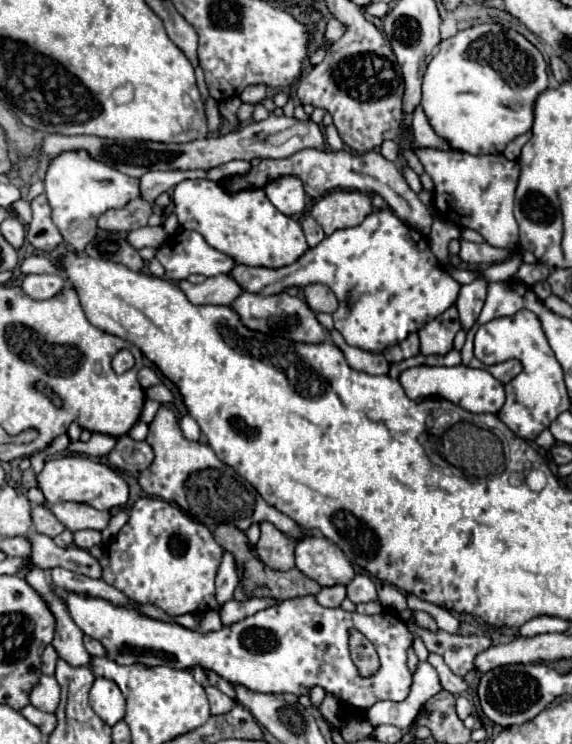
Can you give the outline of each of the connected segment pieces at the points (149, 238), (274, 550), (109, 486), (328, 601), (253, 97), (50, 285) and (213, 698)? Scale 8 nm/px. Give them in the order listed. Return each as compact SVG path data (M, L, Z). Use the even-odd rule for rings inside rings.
M144 226L144 228L138 228L138 230L132 230L128 232L128 244L134 246L134 248L144 248L144 246L162 246L166 240L166 234L162 230L162 226Z
M262 522L260 530L262 530L262 536L256 546L258 558L266 566L278 572L286 572L294 568L294 548L296 548L294 540L290 540L286 534L276 530L270 522Z
M72 454L50 460L44 464L44 470L38 474L38 488L44 492L46 500L50 504L72 500L72 502L84 502L96 510L122 510L128 504L128 484L126 480L116 474L110 466L102 464L95 458Z
M344 586L322 588L320 594L316 596L318 604L320 604L320 606L326 606L326 608L338 608L344 598L346 598L346 588L344 588Z
M258 84L258 86L246 88L246 90L240 94L240 100L242 100L244 104L252 104L252 106L260 104L262 100L266 100L266 86L264 86L264 84Z
M30 274L22 282L22 290L34 300L48 300L56 296L64 284L66 278L60 274Z
M206 688L206 694L208 694L208 700L210 700L210 712L214 716L230 712L230 708L234 708L234 704L236 704L232 698L222 694L218 688Z

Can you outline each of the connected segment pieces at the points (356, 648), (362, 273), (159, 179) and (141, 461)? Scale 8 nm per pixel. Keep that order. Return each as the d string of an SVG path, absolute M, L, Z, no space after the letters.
M350 632L350 656L362 676L378 670L378 654L374 654L374 646L362 636L362 632Z
M390 208L376 210L366 220L354 228L336 230L332 236L326 236L318 246L310 248L304 256L300 256L294 264L270 270L270 268L250 268L250 266L236 266L232 270L232 278L248 292L256 294L276 294L290 286L302 288L302 284L320 282L326 284L338 298L338 308L332 314L334 328L342 334L346 344L354 348L362 348L368 352L382 354L386 348L406 340L408 334L418 332L430 320L438 318L450 306L456 304L460 284L442 268L442 264L432 254L428 240L404 224Z
M190 170L190 172L146 172L146 176L140 178L140 194L144 200L154 202L162 192L172 190L182 180L194 180L204 178L204 170Z
M120 436L114 450L108 454L112 466L126 472L142 472L150 466L154 454L146 442L138 442L130 436Z

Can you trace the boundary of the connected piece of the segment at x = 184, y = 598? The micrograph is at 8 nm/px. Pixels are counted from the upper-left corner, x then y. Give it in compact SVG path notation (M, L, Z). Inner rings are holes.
M142 496L132 506L126 526L106 546L104 556L98 562L102 566L102 580L118 588L134 604L138 606L152 604L162 612L166 612L168 616L182 616L182 614L202 614L206 610L216 608L214 578L222 562L222 556L224 550L216 544L214 536L204 524L188 518L176 504L152 496Z

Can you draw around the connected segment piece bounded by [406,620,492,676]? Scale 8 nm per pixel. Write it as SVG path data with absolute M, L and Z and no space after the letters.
M414 620L406 622L406 626L424 640L428 652L444 656L448 668L458 676L470 672L474 668L472 666L474 656L486 650L488 646L492 646L492 640L488 636L460 636L448 632L430 632L420 628Z

